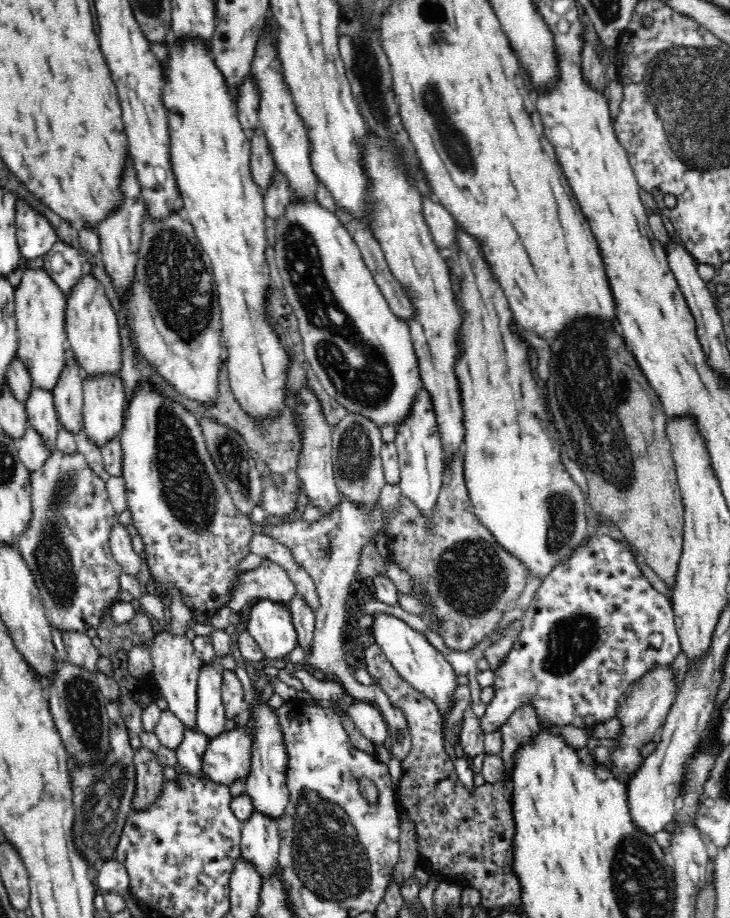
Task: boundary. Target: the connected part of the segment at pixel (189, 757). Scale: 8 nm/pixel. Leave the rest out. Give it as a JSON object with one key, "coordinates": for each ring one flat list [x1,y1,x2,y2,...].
{"coordinates":[[196,728,184,732,184,738,175,750,178,766,186,768,186,772,196,778,208,778,208,773,202,767,202,758,208,742,208,737,202,735]]}

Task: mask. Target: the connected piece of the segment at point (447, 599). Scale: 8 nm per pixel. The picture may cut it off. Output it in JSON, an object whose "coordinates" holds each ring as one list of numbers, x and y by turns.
{"coordinates":[[458,456,458,460,454,460,454,464,450,464,450,467,448,473,445,470,437,500,436,518,434,518,436,526,432,530,425,528,426,520,403,495,400,497,400,506,397,511,392,511,389,514,385,529,389,540,389,560,393,560,399,568,410,574,411,584,421,580,422,588,429,592,435,604,434,607,437,608,437,616,441,616,442,620,445,620,445,623,442,623,442,631,446,629,446,632,441,635,444,644,452,650,466,652,481,642,484,636,491,635,500,626,506,612,514,610,515,602,528,584,529,578,527,578,526,569,523,568,519,560,503,551,475,515,463,474,462,458]]}

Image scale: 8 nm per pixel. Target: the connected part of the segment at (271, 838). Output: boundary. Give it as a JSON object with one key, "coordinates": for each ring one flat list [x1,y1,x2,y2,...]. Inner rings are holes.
{"coordinates":[[257,812,248,822,242,823,239,842,241,859,253,864,258,876,266,882,279,868,278,856,281,838,278,821,270,820]]}

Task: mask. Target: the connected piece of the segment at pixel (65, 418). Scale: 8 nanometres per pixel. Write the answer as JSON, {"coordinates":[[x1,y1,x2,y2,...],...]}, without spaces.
{"coordinates":[[68,351,65,370,52,393,60,427,75,437,83,431,83,379,79,366]]}

